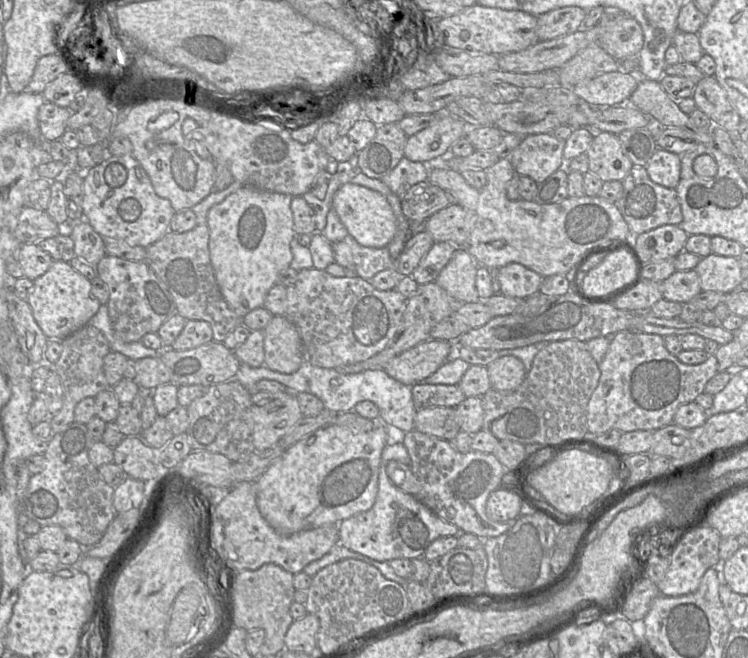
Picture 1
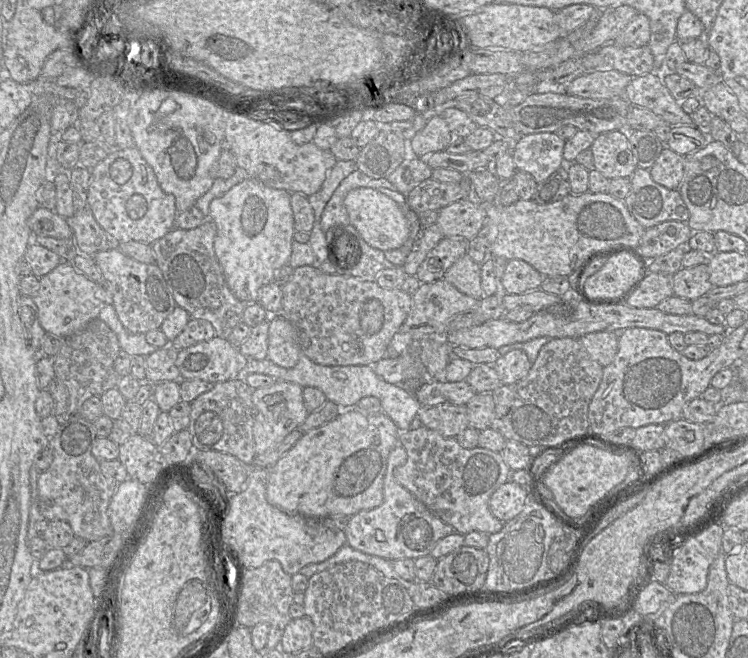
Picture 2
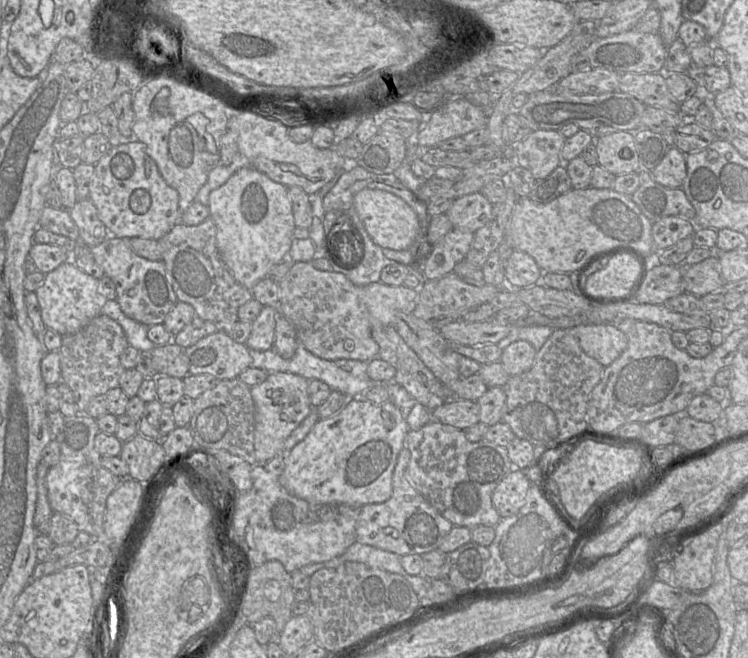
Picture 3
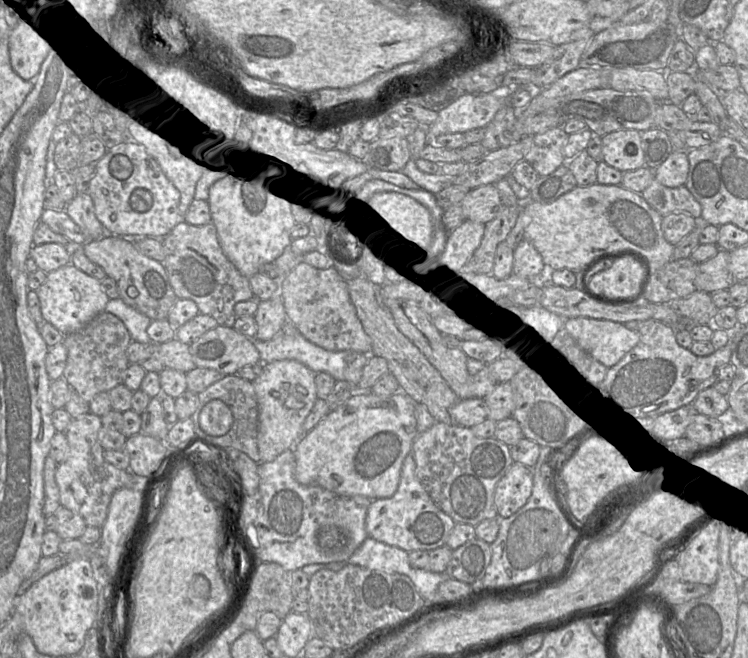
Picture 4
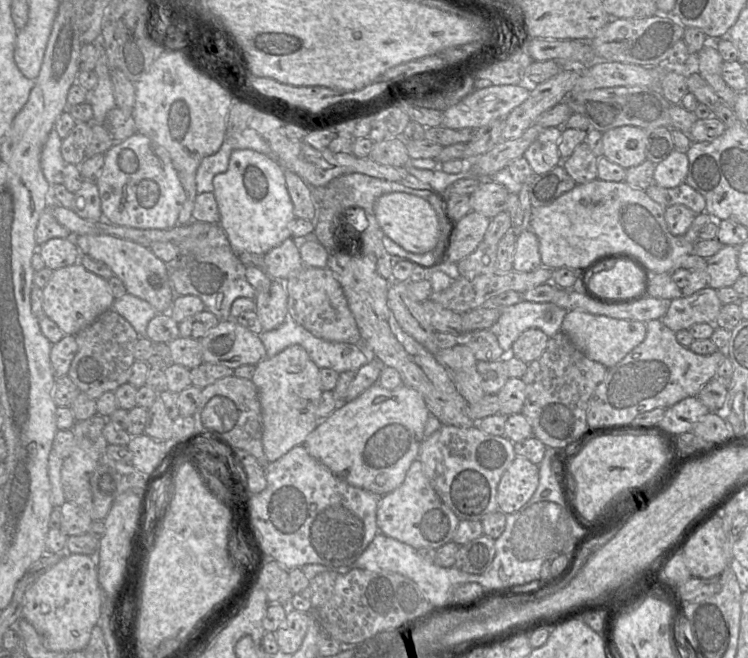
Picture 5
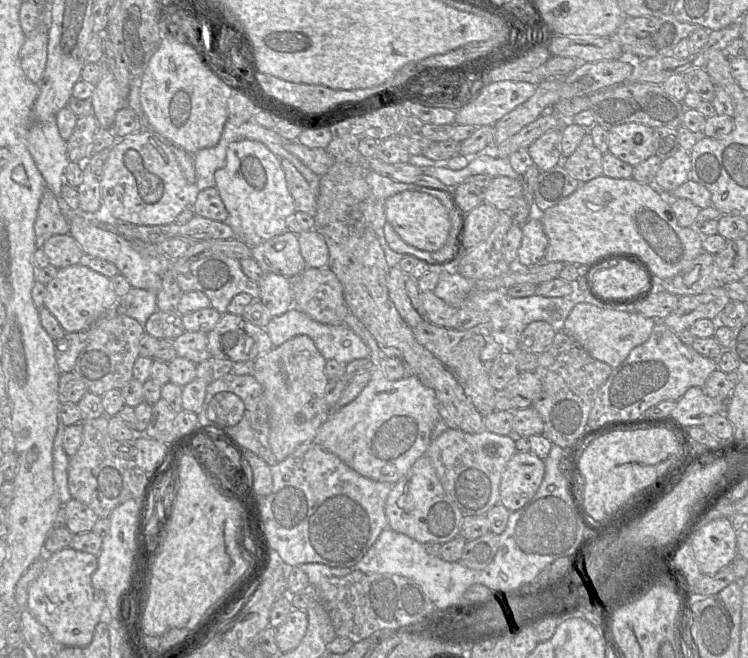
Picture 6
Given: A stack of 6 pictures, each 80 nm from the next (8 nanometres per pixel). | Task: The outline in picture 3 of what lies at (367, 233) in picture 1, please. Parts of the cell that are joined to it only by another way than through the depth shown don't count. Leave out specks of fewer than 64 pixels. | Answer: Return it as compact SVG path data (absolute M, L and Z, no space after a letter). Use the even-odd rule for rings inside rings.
M365 187L355 194L353 206L367 233L381 248L407 250L415 242L420 229L419 218L402 198L381 189Z

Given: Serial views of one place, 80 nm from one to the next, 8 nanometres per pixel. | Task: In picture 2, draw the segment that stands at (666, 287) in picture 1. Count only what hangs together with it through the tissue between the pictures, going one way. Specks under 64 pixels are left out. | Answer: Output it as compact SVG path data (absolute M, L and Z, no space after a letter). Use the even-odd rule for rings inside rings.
M707 264L681 268L673 275L673 295L693 301L713 288Z

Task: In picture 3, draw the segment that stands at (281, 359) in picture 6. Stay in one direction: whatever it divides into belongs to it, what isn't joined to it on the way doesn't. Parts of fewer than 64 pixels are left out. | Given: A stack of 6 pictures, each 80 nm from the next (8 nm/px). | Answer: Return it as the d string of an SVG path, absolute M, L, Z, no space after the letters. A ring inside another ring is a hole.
M269 373L267 379L251 387L255 406L254 449L257 463L265 463L283 453L286 439L313 411L308 392L309 380L289 373Z

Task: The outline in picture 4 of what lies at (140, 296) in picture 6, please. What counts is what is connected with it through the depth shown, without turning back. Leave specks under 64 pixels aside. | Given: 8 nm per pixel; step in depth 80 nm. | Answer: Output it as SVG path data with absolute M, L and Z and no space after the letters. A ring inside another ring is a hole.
M121 298L110 299L106 305L105 311L116 315L123 321L133 341L145 345L152 342L147 330L153 320L127 305Z

